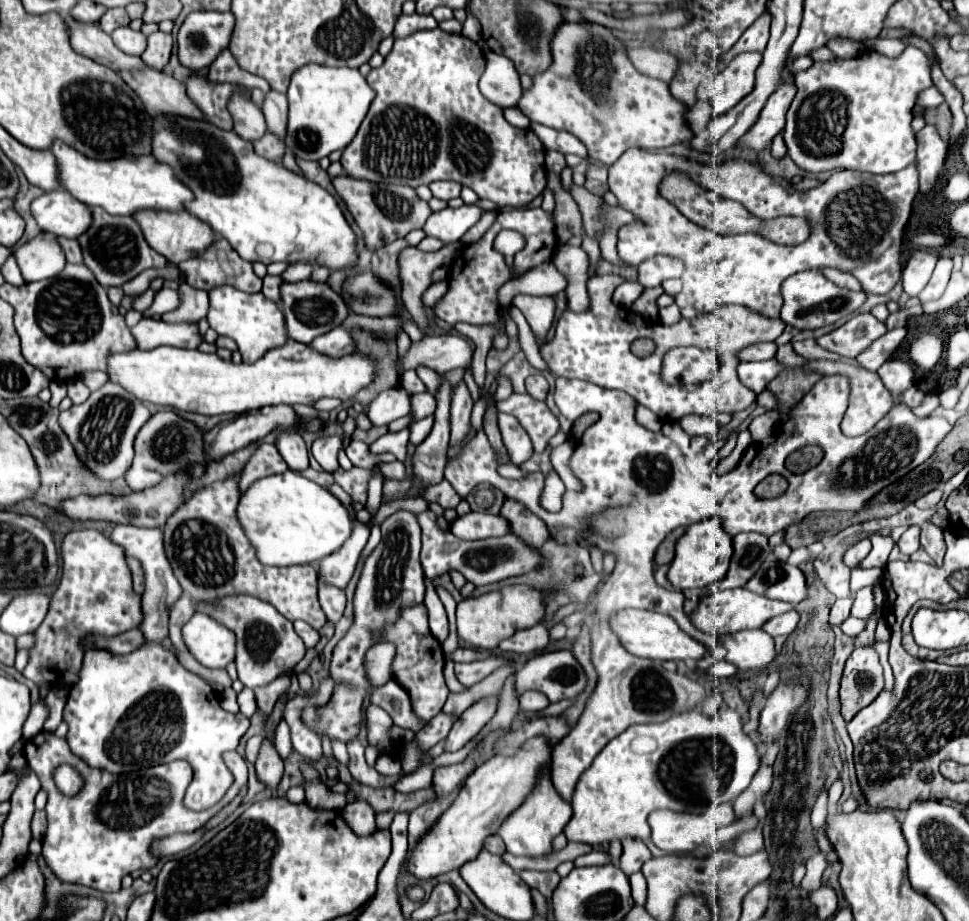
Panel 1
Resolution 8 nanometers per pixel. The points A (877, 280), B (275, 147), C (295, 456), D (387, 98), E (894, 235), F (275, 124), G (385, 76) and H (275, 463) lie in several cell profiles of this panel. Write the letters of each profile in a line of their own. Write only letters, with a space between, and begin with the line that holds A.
A E
B
C
D G
F
H

